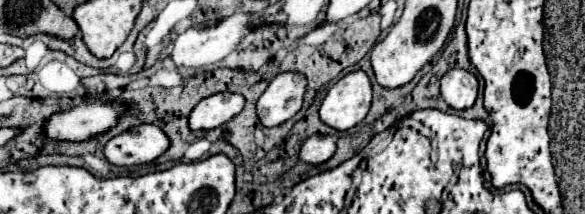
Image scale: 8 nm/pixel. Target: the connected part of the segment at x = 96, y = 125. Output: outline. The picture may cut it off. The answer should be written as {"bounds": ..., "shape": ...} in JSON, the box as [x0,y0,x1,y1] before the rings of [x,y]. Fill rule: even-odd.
{"bounds":[44,100,126,142],"shape":[[[84,100],[68,112],[54,114],[44,130],[50,138],[80,142],[112,128],[124,112],[126,106],[102,100]]]}

